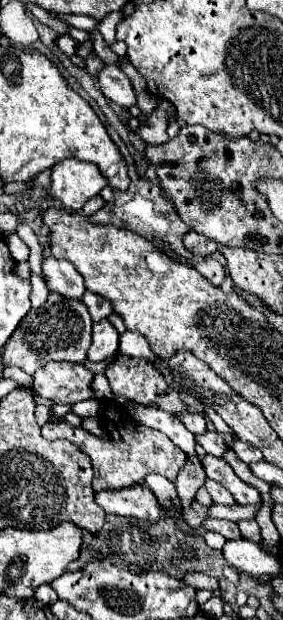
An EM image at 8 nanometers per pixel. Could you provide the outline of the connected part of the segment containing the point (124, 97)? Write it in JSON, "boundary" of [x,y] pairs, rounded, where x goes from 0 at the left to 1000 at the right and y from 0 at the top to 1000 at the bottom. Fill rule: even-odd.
{"boundary":[[[367,103],[360,113],[339,123],[353,148],[396,165],[410,165],[431,174],[459,174],[481,168],[473,142],[452,129],[452,123],[410,106],[410,103]]]}

